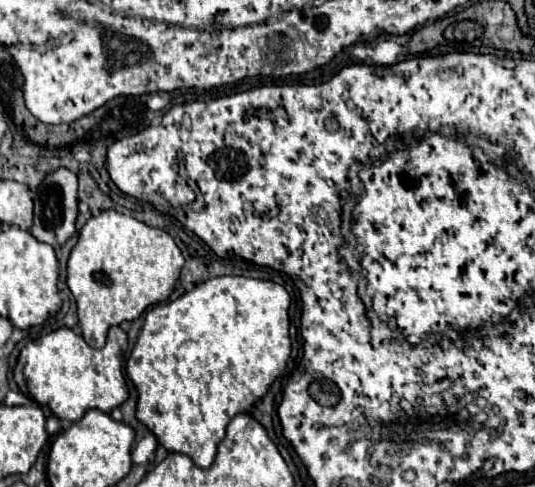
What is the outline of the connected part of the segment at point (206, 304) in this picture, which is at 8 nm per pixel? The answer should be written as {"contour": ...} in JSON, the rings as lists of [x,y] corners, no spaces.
{"contour":[[[214,277],[180,295],[176,301],[160,303],[148,311],[138,341],[126,361],[126,375],[138,389],[138,421],[156,435],[166,451],[188,455],[200,469],[212,465],[230,419],[246,413],[256,399],[266,395],[272,381],[286,367],[290,355],[288,307],[288,291],[274,281]]]}

